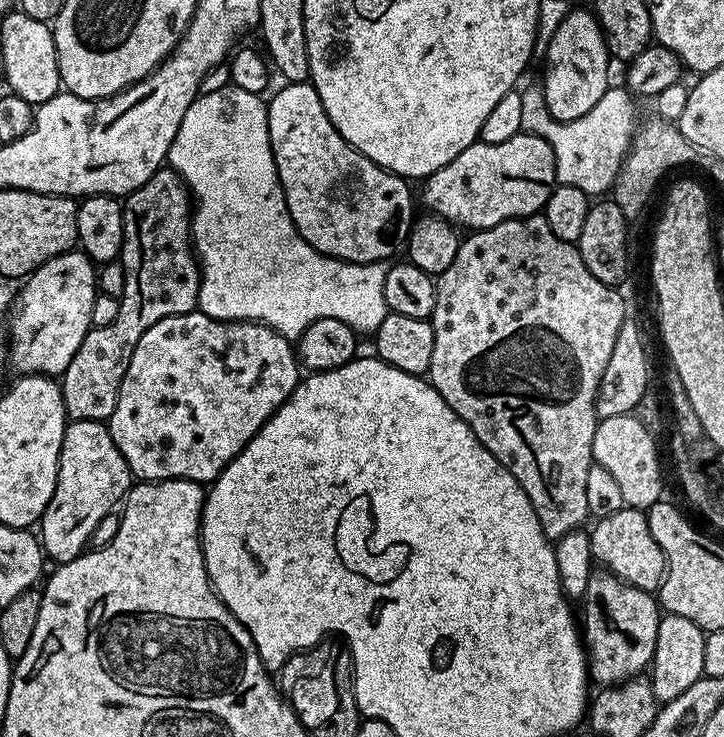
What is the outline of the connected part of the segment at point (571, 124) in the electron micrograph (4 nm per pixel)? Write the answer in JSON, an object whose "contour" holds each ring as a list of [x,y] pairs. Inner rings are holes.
{"contour":[[[609,86],[602,98],[598,98],[598,102],[594,102],[594,106],[590,106],[590,110],[582,114],[582,118],[573,120],[555,120],[544,105],[543,95],[536,93],[535,96],[534,93],[524,90],[520,92],[520,97],[520,130],[543,136],[550,142],[554,150],[557,185],[574,186],[590,198],[603,197],[613,187],[638,127],[636,108],[632,105],[634,100],[627,87]]]}

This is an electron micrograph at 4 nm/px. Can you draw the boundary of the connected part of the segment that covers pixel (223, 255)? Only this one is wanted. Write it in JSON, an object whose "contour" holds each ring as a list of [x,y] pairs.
{"contour":[[[230,82],[222,89],[201,91],[196,100],[190,102],[190,108],[182,117],[182,126],[178,126],[178,134],[174,134],[174,142],[170,142],[166,164],[184,181],[191,199],[194,201],[190,217],[190,239],[194,255],[200,265],[200,293],[196,299],[199,311],[215,320],[247,320],[265,324],[267,328],[281,332],[289,342],[299,341],[300,335],[311,324],[322,318],[338,318],[338,322],[346,322],[346,326],[350,326],[357,334],[364,334],[364,332],[374,334],[383,319],[388,316],[389,311],[385,302],[385,280],[389,267],[385,263],[376,261],[370,264],[351,264],[348,260],[339,260],[333,256],[322,254],[314,246],[310,246],[304,241],[302,234],[298,234],[298,230],[290,218],[290,210],[286,206],[286,198],[278,178],[268,133],[268,106],[263,95],[250,94],[250,90],[242,90]]]}

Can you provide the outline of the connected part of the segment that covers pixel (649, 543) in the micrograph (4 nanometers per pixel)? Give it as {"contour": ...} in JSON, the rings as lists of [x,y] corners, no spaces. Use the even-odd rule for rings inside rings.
{"contour":[[[625,506],[618,514],[596,520],[590,528],[592,558],[601,569],[613,572],[619,580],[655,593],[664,579],[664,551],[650,534],[647,515],[641,509]]]}

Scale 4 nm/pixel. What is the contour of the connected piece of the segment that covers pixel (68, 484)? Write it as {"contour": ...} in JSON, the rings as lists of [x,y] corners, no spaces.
{"contour":[[[73,420],[64,429],[58,478],[54,494],[38,521],[38,539],[49,561],[56,560],[57,565],[70,562],[89,547],[88,539],[96,532],[96,527],[108,516],[112,507],[119,505],[132,487],[134,477],[128,469],[126,458],[114,446],[114,438],[108,432],[107,423],[99,420]]]}

